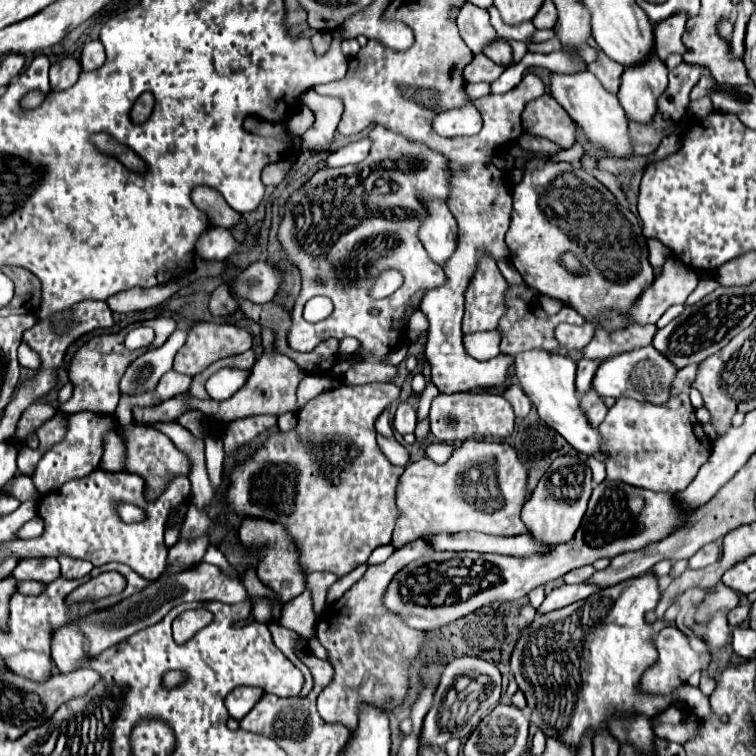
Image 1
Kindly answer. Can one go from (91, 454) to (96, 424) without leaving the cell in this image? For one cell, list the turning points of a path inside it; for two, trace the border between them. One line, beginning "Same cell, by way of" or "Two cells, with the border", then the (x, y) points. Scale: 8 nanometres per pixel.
Same cell, by way of (95, 439)

